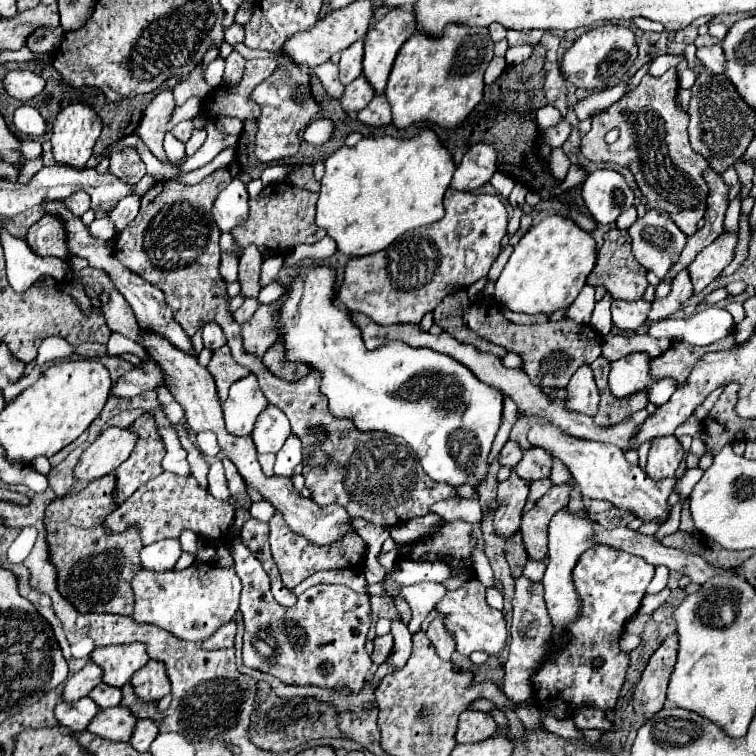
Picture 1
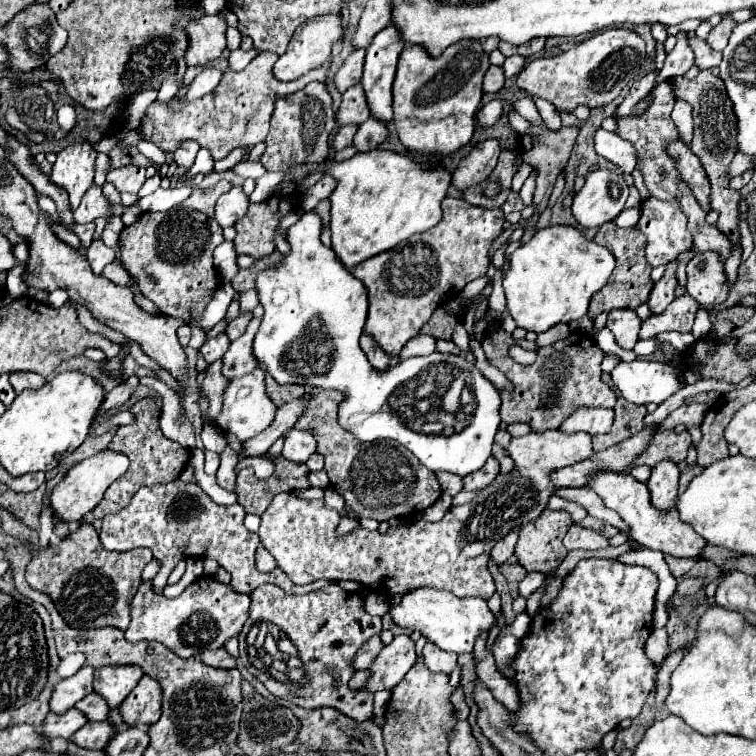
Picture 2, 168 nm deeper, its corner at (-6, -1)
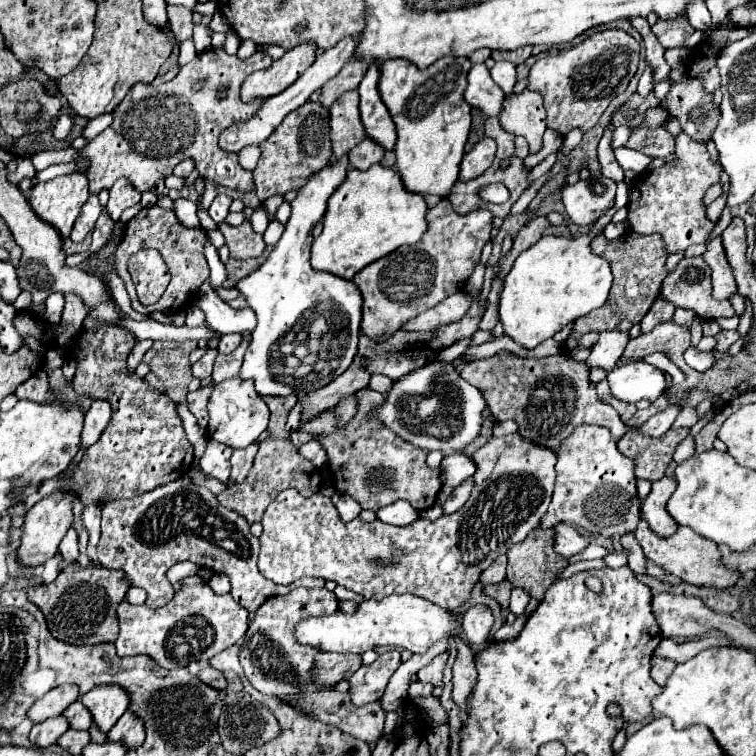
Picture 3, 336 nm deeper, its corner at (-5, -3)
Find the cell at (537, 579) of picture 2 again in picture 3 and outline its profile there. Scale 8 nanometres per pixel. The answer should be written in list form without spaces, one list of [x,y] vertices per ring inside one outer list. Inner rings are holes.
[[[515,587],[513,593],[511,593],[511,605],[509,605],[509,611],[513,611],[515,615],[521,615],[521,613],[525,611],[525,607],[529,605],[529,599],[531,599],[531,597],[529,597],[527,591]]]

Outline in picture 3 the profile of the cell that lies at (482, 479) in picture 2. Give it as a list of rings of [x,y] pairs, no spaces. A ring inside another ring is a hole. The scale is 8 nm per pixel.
[[[469,477],[459,487],[455,487],[453,493],[449,495],[449,499],[443,503],[443,513],[449,515],[449,513],[455,513],[457,509],[461,509],[465,505],[465,501],[469,499],[471,491],[473,491],[473,485],[475,485],[473,483],[473,477]]]

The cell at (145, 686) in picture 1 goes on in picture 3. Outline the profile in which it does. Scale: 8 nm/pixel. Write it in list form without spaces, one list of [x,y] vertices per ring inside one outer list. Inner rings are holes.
[[[131,709],[121,715],[121,719],[113,725],[113,729],[107,733],[109,741],[121,741],[129,749],[137,749],[145,741],[145,725],[139,715],[135,715]]]

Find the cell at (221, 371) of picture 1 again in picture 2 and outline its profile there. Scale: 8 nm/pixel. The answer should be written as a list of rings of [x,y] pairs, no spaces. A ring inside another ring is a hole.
[[[214,361],[208,367],[204,383],[200,385],[200,393],[204,393],[204,397],[208,397],[208,413],[206,413],[208,421],[218,417],[218,413],[222,409],[222,393],[224,393],[226,385],[228,385],[228,379],[220,373],[220,369],[222,369],[222,363]]]

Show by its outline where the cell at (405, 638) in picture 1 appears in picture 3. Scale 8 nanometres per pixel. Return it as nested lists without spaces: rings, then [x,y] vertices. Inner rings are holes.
[[[387,651],[379,655],[371,665],[361,665],[349,679],[349,693],[355,705],[367,705],[379,701],[391,675],[401,665],[399,651]]]

